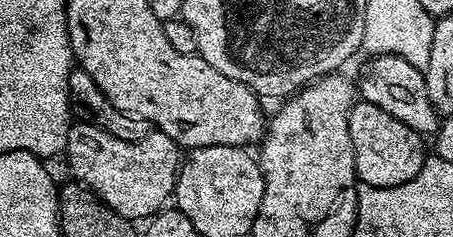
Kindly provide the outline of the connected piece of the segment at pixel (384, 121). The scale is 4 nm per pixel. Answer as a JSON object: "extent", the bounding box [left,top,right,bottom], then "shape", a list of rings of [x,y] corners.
{"extent":[349,101,427,187],"shape":[[[364,101],[354,102],[349,110],[351,149],[355,153],[356,178],[367,185],[394,187],[411,181],[427,162],[426,140],[415,129],[403,125],[391,113]]]}

